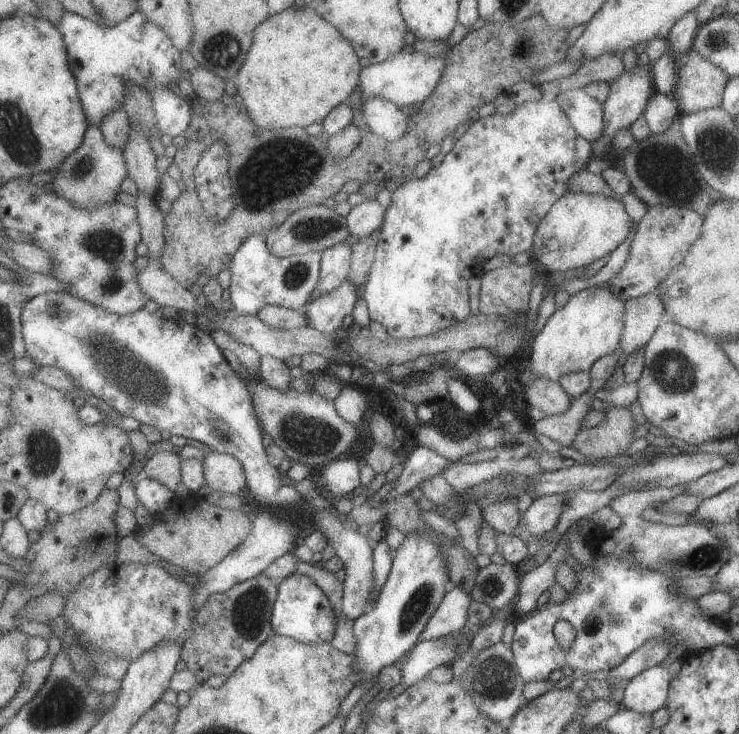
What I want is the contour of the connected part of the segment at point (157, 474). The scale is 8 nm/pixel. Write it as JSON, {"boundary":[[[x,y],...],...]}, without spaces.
{"boundary":[[[152,453],[145,464],[143,476],[156,479],[177,491],[184,484],[184,462],[180,453]]]}

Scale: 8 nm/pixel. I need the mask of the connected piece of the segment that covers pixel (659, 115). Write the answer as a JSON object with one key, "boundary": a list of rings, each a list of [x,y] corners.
{"boundary":[[[654,91],[643,114],[651,134],[666,132],[676,116],[681,116],[681,113],[675,98],[660,91]]]}

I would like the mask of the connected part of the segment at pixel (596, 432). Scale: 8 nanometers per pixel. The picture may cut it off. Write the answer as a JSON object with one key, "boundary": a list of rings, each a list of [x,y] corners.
{"boundary":[[[612,405],[606,410],[604,420],[598,426],[583,428],[576,434],[572,446],[584,454],[606,459],[624,454],[636,440],[635,422],[629,407]]]}

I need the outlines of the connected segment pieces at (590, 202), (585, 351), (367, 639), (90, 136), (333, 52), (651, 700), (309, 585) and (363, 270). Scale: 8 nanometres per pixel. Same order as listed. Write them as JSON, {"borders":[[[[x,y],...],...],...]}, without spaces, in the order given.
{"borders":[[[[567,192],[538,224],[531,252],[532,263],[535,267],[548,269],[548,274],[588,267],[622,244],[632,225],[621,198]]],[[[600,284],[570,296],[563,308],[556,309],[534,338],[531,377],[557,382],[566,372],[590,370],[602,356],[618,351],[624,334],[625,301]]],[[[422,532],[406,534],[400,548],[393,551],[393,567],[376,599],[376,606],[368,614],[358,616],[356,621],[358,650],[355,654],[361,682],[370,682],[384,666],[398,663],[420,640],[421,632],[446,598],[448,572],[448,562],[434,540]]],[[[101,126],[90,127],[82,148],[66,158],[62,168],[55,171],[55,178],[49,183],[54,192],[62,198],[68,198],[76,206],[94,208],[102,204],[116,204],[123,184],[131,177],[129,164],[124,150],[110,146]]],[[[294,6],[280,14],[272,14],[265,23],[262,23],[261,26],[258,27],[253,50],[250,53],[249,60],[236,80],[236,84],[239,89],[238,98],[248,106],[252,120],[256,120],[256,124],[258,124],[260,128],[264,128],[264,130],[280,130],[280,128],[308,128],[312,126],[312,124],[323,123],[333,110],[336,110],[338,106],[342,106],[342,104],[349,101],[350,96],[354,94],[354,91],[359,86],[358,80],[361,80],[360,62],[358,62],[358,54],[356,54],[356,50],[354,50],[354,44],[350,44],[350,40],[348,40],[332,22],[328,22],[320,12],[316,12],[314,8]]],[[[656,664],[648,668],[634,678],[630,679],[630,684],[624,688],[624,698],[622,698],[622,707],[638,712],[638,714],[654,714],[659,708],[666,707],[669,688],[671,687],[671,674],[669,666]]],[[[300,572],[283,579],[280,584],[280,598],[274,606],[274,630],[284,636],[292,636],[298,642],[316,644],[332,642],[337,635],[340,625],[338,609],[332,608],[332,598],[326,594],[326,590],[318,584],[317,580]]],[[[380,228],[374,230],[370,236],[365,236],[354,245],[353,267],[350,275],[350,282],[361,289],[362,284],[367,284],[370,269],[377,252],[377,244],[380,240]]]]}

